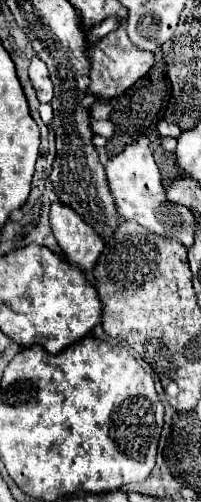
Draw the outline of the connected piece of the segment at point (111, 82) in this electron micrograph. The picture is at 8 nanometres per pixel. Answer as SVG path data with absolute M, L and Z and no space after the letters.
M124 26L110 32L108 36L104 36L96 44L96 48L88 52L88 60L92 64L90 66L92 82L88 86L88 92L96 92L96 96L102 100L110 100L114 96L120 96L124 90L128 90L136 80L140 80L154 66L154 54L144 52L140 48L134 48L134 44L130 42L130 38L124 32Z

